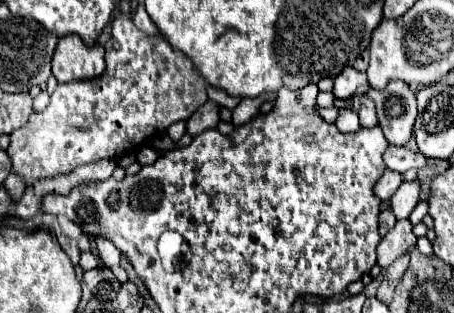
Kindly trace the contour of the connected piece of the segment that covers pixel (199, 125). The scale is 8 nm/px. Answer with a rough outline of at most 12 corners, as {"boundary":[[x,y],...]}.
{"boundary":[[206,101],[188,119],[194,137],[214,129],[220,121],[220,105]]}

